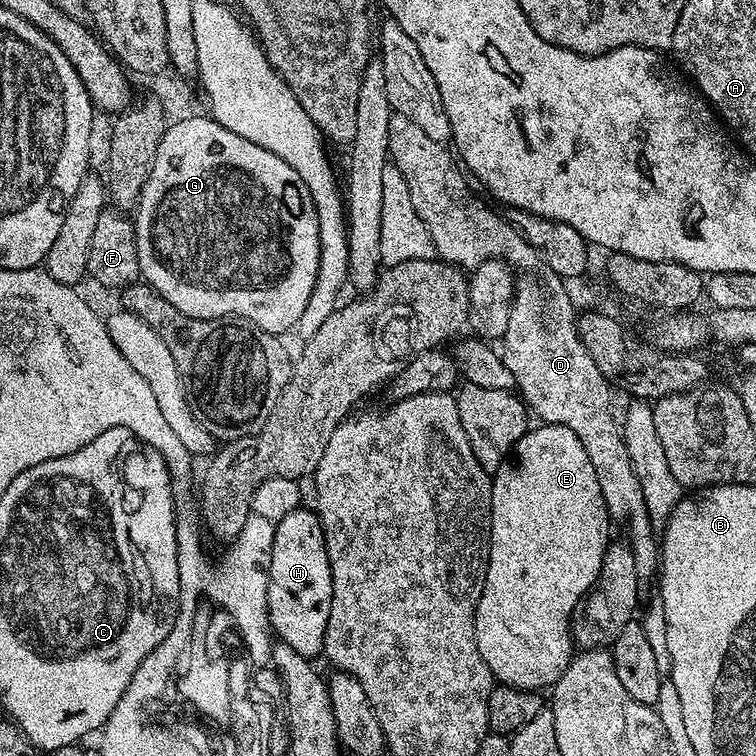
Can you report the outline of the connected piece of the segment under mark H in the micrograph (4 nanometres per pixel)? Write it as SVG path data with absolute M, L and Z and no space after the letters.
M311 507L296 508L275 521L274 546L268 571L268 621L279 643L309 658L324 650L326 622L332 605L330 558L326 554L320 518Z

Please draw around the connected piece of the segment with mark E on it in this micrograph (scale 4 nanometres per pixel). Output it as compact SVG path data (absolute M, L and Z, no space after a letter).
M541 423L536 427L525 432L524 437L517 442L502 467L492 476L492 529L488 547L488 569L486 570L486 582L482 586L482 598L478 598L474 630L478 642L478 654L482 654L482 662L486 662L493 677L501 685L525 690L548 690L558 682L558 678L562 678L566 666L574 655L570 623L572 611L584 599L586 593L592 589L592 583L602 570L604 551L607 550L610 543L610 535L608 536L610 517L606 510L606 502L602 498L602 486L598 486L598 474L594 474L594 465L590 463L590 454L586 454L586 446L582 446L578 434L574 434L574 430L570 430L566 426L557 424Z

